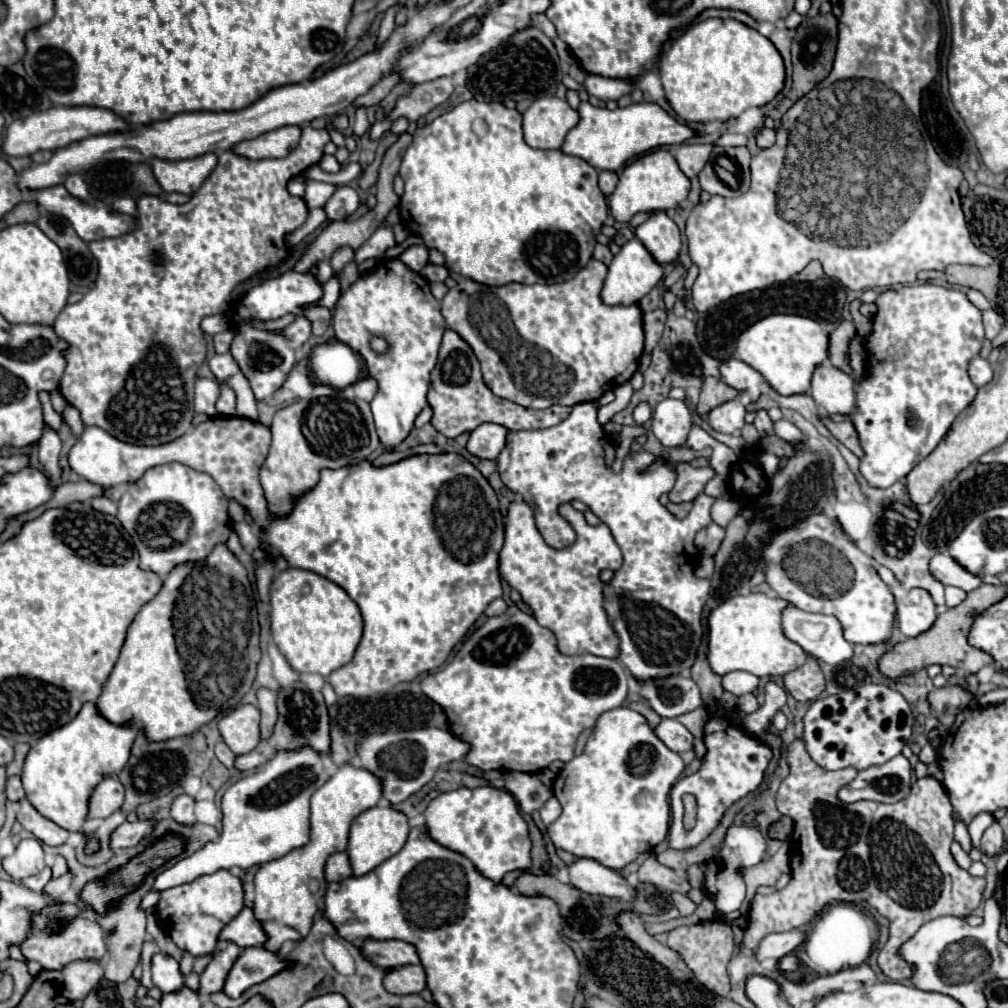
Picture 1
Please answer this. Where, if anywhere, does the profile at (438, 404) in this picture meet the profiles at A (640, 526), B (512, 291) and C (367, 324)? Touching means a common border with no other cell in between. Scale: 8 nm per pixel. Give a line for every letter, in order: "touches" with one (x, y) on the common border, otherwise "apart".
A: touches (544, 428)
B: touches (490, 388)
C: touches (434, 367)

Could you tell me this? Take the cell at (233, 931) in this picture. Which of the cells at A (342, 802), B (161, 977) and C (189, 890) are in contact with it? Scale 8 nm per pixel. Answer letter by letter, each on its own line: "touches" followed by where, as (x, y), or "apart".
A: touches (261, 926)
B: apart
C: touches (226, 924)

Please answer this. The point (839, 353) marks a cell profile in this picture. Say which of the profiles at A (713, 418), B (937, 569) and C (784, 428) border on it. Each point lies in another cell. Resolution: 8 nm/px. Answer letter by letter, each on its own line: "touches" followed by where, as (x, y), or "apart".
A: apart
B: apart
C: apart

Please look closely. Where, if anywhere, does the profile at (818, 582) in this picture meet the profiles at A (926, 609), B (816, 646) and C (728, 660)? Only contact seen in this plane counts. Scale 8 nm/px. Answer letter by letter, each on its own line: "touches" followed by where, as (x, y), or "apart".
A: touches (895, 607)
B: touches (824, 614)
C: touches (782, 599)

